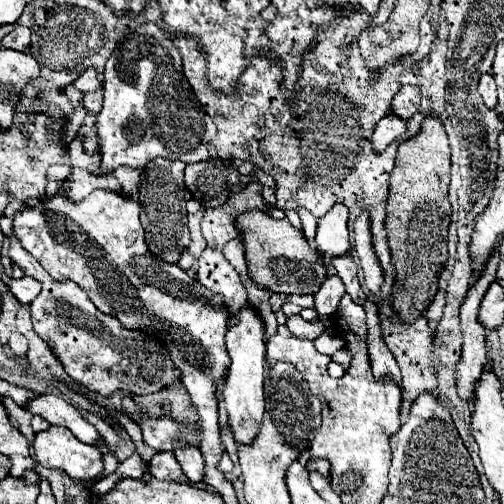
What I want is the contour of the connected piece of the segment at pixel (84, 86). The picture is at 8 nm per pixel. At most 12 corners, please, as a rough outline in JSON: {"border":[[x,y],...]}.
{"border":[[87,68],[73,86],[81,92],[101,88],[95,70]]}

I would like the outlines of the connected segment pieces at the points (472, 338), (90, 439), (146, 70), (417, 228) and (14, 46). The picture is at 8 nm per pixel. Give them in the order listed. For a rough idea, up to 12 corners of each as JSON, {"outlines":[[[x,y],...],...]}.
{"outlines":[[[495,248],[461,306],[463,356],[457,364],[459,396],[471,402],[487,364],[479,306],[495,282]],[[43,394],[25,410],[69,428],[83,444],[111,454],[89,420],[61,396]],[[129,32],[103,72],[101,168],[209,160],[173,40]],[[431,112],[387,198],[395,312],[421,316],[447,262],[449,140]],[[17,26],[3,36],[3,48],[27,52],[31,30]]]}

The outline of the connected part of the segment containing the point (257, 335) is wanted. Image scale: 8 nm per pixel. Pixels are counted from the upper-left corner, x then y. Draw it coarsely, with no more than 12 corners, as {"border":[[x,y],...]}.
{"border":[[245,304],[227,330],[223,406],[239,444],[265,412],[265,326]]}

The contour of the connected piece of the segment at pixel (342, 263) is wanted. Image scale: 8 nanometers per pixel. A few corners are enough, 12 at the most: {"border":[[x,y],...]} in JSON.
{"border":[[349,252],[333,256],[339,278],[355,304],[375,304],[363,294],[357,280],[357,266]]}

